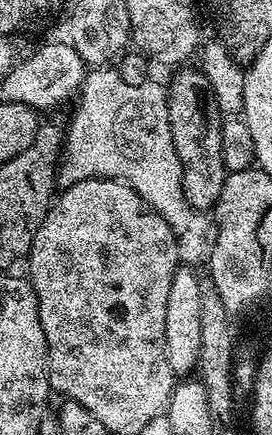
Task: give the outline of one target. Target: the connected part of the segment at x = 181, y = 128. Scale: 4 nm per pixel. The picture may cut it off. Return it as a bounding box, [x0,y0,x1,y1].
[168,69,228,212]

